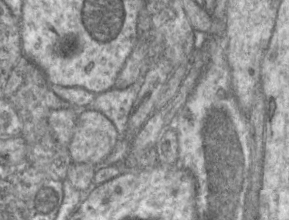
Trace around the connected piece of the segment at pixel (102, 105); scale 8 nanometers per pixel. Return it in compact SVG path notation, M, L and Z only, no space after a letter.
M132 84L125 89L111 88L105 92L95 94L95 98L90 104L82 109L77 108L77 111L79 112L81 110L89 109L101 112L113 123L119 137L125 136L130 110L133 106L134 101L136 100L137 94L138 84Z

